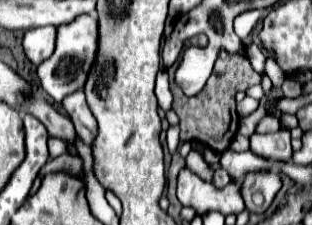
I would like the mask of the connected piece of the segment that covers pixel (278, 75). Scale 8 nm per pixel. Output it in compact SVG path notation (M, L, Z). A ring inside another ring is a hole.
M266 59L266 75L270 77L270 81L272 81L272 85L274 85L276 89L280 89L282 83L284 83L284 79L286 79L284 73L282 73L282 69L278 69L272 59Z

